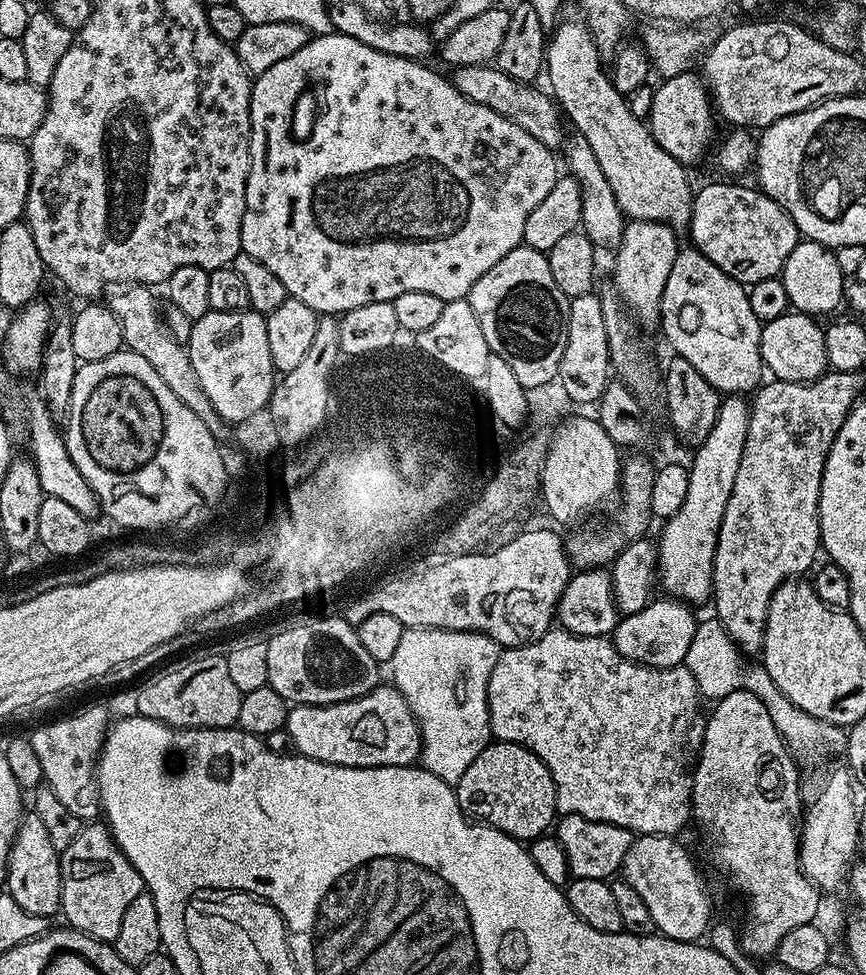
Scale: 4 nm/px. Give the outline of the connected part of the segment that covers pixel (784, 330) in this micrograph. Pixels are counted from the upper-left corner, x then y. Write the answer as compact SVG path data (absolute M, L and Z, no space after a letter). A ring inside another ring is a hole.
M789 310L767 321L760 330L760 353L765 369L778 380L809 384L829 371L824 328L819 319L804 312Z

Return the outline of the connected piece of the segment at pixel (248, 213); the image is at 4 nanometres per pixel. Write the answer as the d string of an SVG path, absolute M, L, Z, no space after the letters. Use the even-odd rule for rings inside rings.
M339 34L317 36L309 39L308 44L302 46L302 50L298 50L298 54L290 54L290 58L277 62L274 66L270 66L270 70L255 77L252 85L252 165L246 186L246 206L242 218L240 246L243 252L250 254L250 258L258 258L258 262L262 262L262 266L267 266L282 281L282 286L286 286L291 299L306 302L306 306L310 306L310 310L314 310L318 314L343 314L350 310L358 310L358 306L370 306L370 302L391 302L398 298L398 294L410 294L410 290L422 290L422 294L434 294L434 298L442 298L446 302L462 300L467 297L474 282L478 282L478 278L482 278L482 274L486 274L486 270L490 270L490 266L498 266L498 262L502 262L502 258L506 258L506 254L510 254L510 250L521 247L526 230L526 218L530 218L530 210L534 210L534 206L538 206L538 202L542 202L542 198L546 198L546 194L550 194L556 181L558 169L556 169L556 160L552 156L555 156L553 149L530 138L530 134L526 134L526 130L522 130L522 126L502 118L502 114L498 114L478 102L470 102L470 98L466 98L452 85L451 79L447 75L443 76L442 73L427 68L419 59L386 54L382 50L366 46L358 38Z

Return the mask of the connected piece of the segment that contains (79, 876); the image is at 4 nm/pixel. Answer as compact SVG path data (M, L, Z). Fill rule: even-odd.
M100 822L85 823L80 829L78 838L74 838L74 842L70 842L70 846L66 846L66 850L60 853L60 869L62 870L60 912L68 919L65 921L90 938L114 942L118 938L118 930L122 927L122 914L126 914L130 902L134 902L134 898L138 898L138 894L145 891L145 886L138 870L134 870L126 854L122 854L122 850L116 845L111 830Z

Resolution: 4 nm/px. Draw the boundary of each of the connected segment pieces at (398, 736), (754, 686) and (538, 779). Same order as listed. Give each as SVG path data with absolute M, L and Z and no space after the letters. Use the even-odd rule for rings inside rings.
M377 686L364 696L337 704L298 704L289 707L286 727L294 738L296 752L311 760L347 768L406 768L415 765L420 759L420 727L402 693L395 686L384 687Z
M715 618L709 620L701 619L696 626L696 637L690 641L690 650L688 651L688 659L686 667L690 670L690 674L696 676L696 685L698 690L705 697L708 696L710 701L716 702L721 697L730 692L744 689L752 691L768 707L769 714L777 726L778 734L792 750L804 748L804 752L808 756L813 756L816 760L824 760L831 752L836 752L845 747L845 729L835 724L826 724L823 720L814 718L810 714L806 714L802 710L794 706L794 702L790 702L790 698L786 698L782 694L782 690L778 690L778 686L774 686L774 678L770 678L770 674L766 674L766 670L759 664L747 664L745 653L737 648L736 643L730 638L730 634L726 634L726 630L720 625L720 621Z
M503 742L489 743L488 747L470 762L466 774L455 784L456 800L460 804L460 811L477 821L489 824L491 828L502 830L516 842L531 842L545 835L553 827L557 819L556 811L556 783L546 770L546 766L530 750L517 744Z

